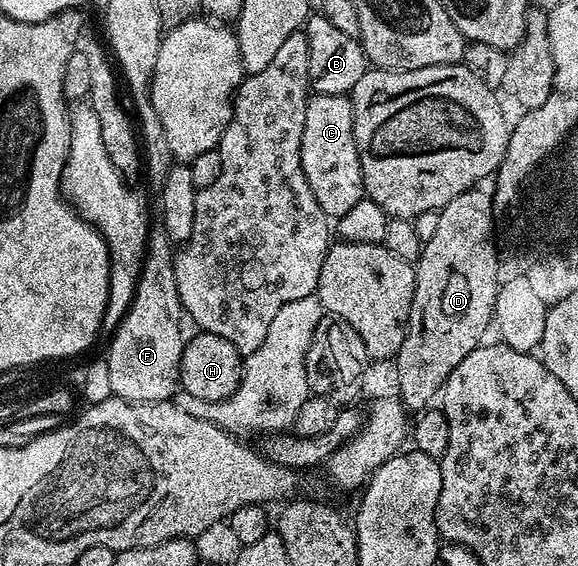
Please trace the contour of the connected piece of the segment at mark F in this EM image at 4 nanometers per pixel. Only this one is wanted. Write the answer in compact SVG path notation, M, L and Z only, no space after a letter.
M150 228L149 242L145 244L145 258L141 264L141 274L137 280L133 301L110 340L113 342L109 345L107 360L111 371L111 391L114 397L122 397L125 401L133 401L136 405L170 400L179 389L181 356L185 350L186 338L181 337L183 310L179 299L179 287L175 283L174 256L174 242L170 241L164 228Z

